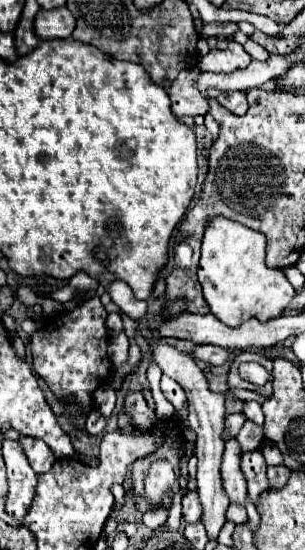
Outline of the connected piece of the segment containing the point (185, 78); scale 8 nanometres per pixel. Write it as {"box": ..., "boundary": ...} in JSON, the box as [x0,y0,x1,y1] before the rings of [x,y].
{"box":[169,69,207,117],"boundary":[[[185,69],[169,87],[169,99],[171,99],[171,111],[175,117],[183,115],[205,115],[207,113],[207,101],[203,93],[197,89],[197,77],[201,75],[199,69]]]}

